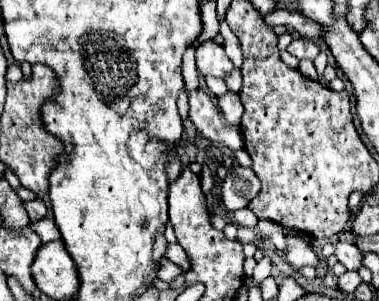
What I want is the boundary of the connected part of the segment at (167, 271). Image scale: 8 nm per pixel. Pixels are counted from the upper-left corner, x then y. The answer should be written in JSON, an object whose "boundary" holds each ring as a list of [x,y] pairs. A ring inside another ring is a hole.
{"boundary":[[[168,258],[162,260],[162,268],[158,270],[158,278],[160,280],[166,280],[166,282],[172,282],[178,274],[182,274],[182,268],[178,264],[172,264]]]}

